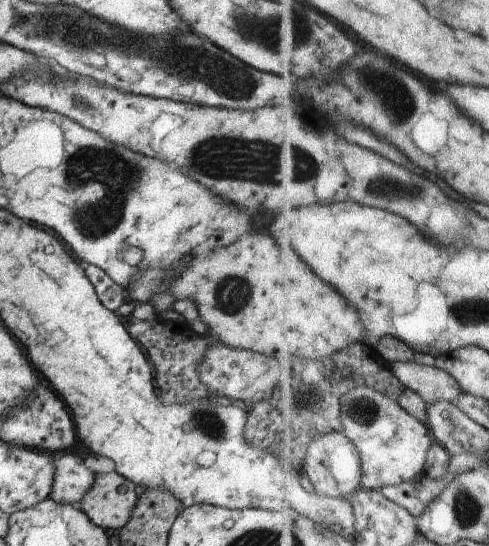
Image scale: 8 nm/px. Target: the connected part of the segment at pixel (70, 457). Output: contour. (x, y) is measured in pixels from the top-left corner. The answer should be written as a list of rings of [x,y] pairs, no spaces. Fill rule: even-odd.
[[[57,454],[54,462],[55,476],[50,499],[57,503],[78,505],[95,484],[97,474],[85,465],[85,460],[73,454]]]

